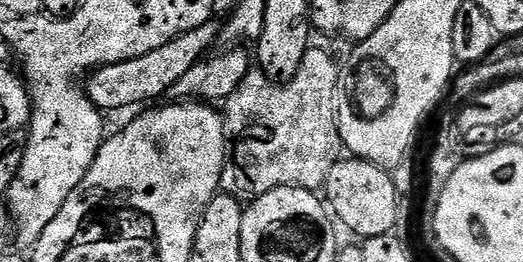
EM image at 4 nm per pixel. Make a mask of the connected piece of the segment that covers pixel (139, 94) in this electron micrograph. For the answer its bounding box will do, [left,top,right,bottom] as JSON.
[86,21,221,113]

